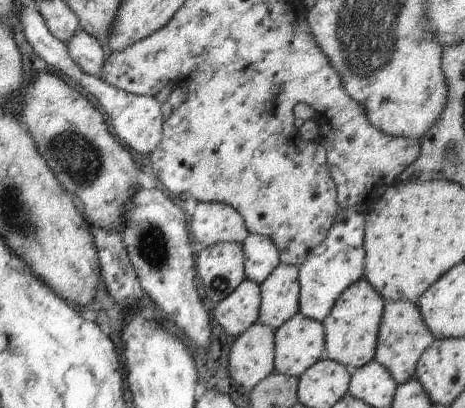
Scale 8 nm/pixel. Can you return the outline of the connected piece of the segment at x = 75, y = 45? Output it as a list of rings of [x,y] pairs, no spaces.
[[[80,28],[72,35],[72,38],[65,44],[70,58],[89,75],[98,74],[107,53],[102,42],[90,36],[84,29]]]

